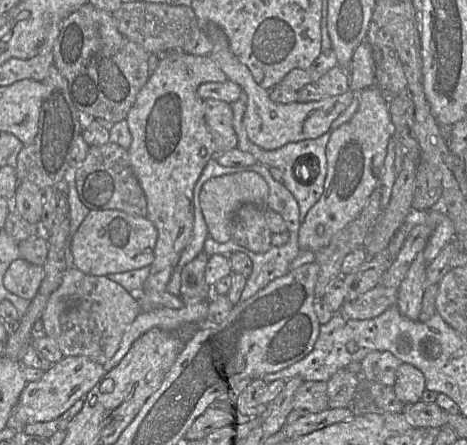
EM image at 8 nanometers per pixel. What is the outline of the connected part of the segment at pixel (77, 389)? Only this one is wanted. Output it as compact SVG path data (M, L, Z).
M84 356L63 357L34 382L27 382L16 406L18 420L24 425L49 422L71 408L99 382L104 366Z

